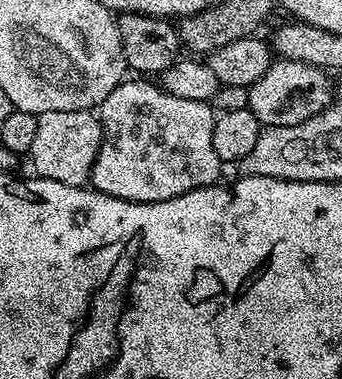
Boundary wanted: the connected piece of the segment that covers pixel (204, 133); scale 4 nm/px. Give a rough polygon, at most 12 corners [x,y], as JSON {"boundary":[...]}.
{"boundary":[[153,80],[101,102],[92,189],[162,202],[222,181],[213,106]]}

